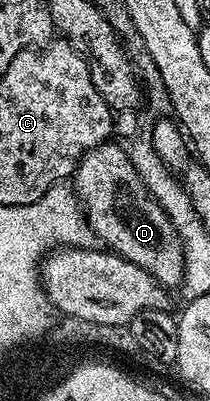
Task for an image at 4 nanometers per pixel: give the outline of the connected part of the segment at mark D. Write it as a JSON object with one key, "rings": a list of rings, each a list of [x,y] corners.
{"rings":[[[106,143],[87,151],[71,178],[85,219],[93,229],[94,238],[106,250],[135,263],[135,267],[143,267],[160,285],[180,286],[185,280],[181,237],[163,207],[149,194],[128,152],[113,144]]]}

